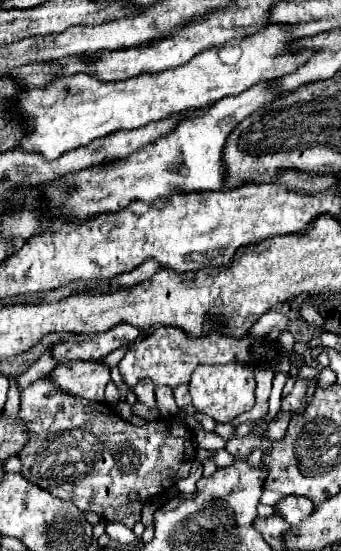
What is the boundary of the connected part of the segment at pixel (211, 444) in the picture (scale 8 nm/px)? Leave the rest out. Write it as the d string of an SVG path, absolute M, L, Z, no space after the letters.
M207 432L206 438L194 438L194 442L197 444L197 448L202 448L211 451L223 449L226 445L226 441L214 432Z

